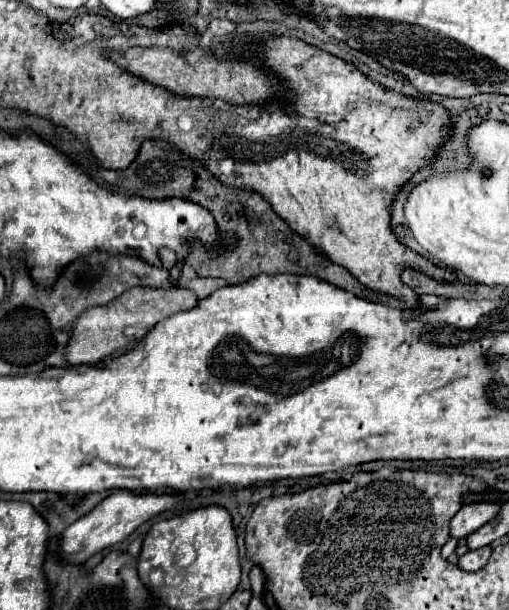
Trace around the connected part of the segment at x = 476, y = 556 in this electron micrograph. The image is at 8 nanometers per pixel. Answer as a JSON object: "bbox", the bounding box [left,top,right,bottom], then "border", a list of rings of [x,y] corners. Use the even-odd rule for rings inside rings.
{"bbox":[459,547,491,571],"border":[[[481,547],[481,549],[475,549],[475,551],[467,551],[461,559],[459,559],[459,567],[463,571],[479,571],[483,568],[483,565],[486,565],[489,561],[489,555],[491,555],[491,547]]]}

